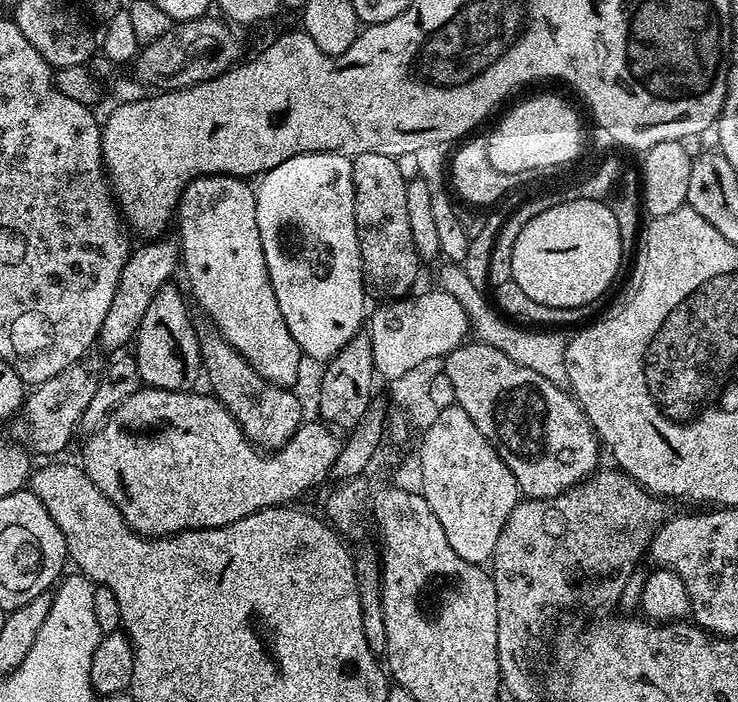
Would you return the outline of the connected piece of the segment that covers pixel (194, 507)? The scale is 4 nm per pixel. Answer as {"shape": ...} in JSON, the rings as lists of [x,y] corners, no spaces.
{"shape":[[[141,387],[85,439],[88,441],[84,444],[82,459],[84,473],[120,511],[133,532],[141,536],[159,538],[174,532],[191,532],[194,528],[224,528],[264,508],[291,503],[324,476],[326,478],[339,458],[341,437],[323,422],[317,423],[317,428],[301,426],[279,449],[259,452],[245,440],[240,423],[224,404],[211,394],[199,396],[198,393],[196,390],[171,392]]]}

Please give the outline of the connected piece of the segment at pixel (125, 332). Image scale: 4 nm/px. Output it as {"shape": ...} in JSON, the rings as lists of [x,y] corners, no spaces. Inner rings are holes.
{"shape":[[[144,242],[140,249],[133,251],[128,257],[126,266],[118,278],[118,286],[114,294],[114,302],[110,302],[110,310],[106,310],[106,318],[100,327],[99,347],[104,347],[108,354],[116,354],[133,343],[136,332],[140,329],[142,314],[146,314],[146,306],[150,306],[150,298],[158,294],[163,284],[173,279],[172,271],[178,268],[178,252],[175,247],[164,242]]]}

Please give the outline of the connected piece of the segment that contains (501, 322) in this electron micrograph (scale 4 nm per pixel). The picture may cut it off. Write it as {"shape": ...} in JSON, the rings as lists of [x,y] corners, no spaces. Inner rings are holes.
{"shape":[[[444,262],[444,265],[441,266],[440,269],[437,270],[436,276],[440,279],[439,287],[446,293],[450,294],[454,298],[458,298],[458,302],[462,305],[462,310],[466,310],[466,314],[468,315],[468,323],[470,325],[471,331],[474,333],[475,339],[477,341],[489,344],[490,346],[494,346],[498,350],[502,350],[502,354],[506,354],[511,360],[514,362],[518,362],[522,366],[526,366],[530,370],[534,370],[534,374],[542,374],[542,378],[546,378],[550,382],[554,382],[555,384],[564,386],[568,383],[568,375],[566,374],[566,340],[565,337],[562,335],[559,336],[559,331],[556,330],[529,330],[527,327],[524,326],[517,326],[515,323],[509,322],[493,305],[490,303],[489,297],[488,300],[484,297],[485,293],[479,288],[478,286],[474,286],[474,282],[470,282],[470,277],[466,275],[466,270],[456,262]]]}

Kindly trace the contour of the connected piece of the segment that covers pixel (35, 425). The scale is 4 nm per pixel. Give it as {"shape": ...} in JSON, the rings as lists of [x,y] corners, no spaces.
{"shape":[[[83,363],[71,364],[66,370],[62,370],[58,374],[54,374],[54,378],[46,378],[46,382],[35,385],[27,393],[26,403],[22,408],[22,417],[24,416],[24,436],[28,439],[27,447],[33,453],[44,456],[40,458],[52,458],[55,452],[60,452],[72,440],[72,435],[77,435],[78,425],[82,414],[86,410],[86,406],[90,406],[90,398],[94,398],[94,390],[96,389],[97,373],[91,372],[90,369],[84,368]]]}

